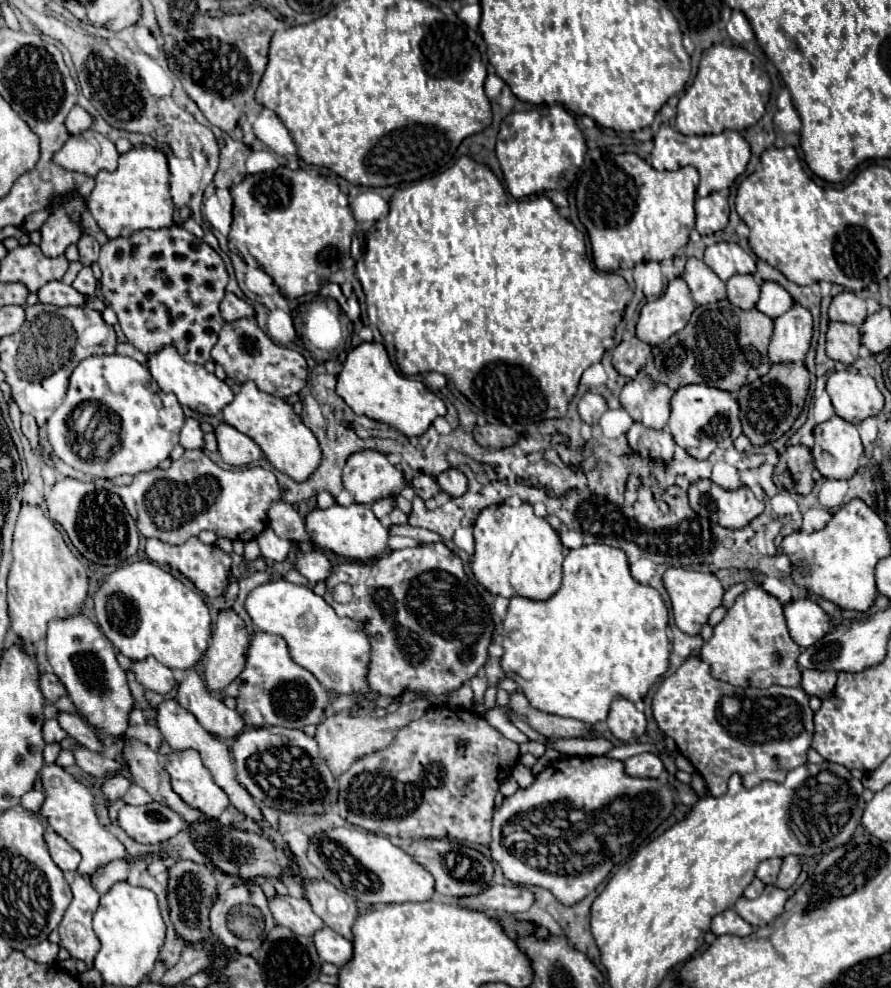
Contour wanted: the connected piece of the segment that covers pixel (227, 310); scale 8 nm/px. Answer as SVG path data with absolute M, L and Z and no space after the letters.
M226 293L226 297L220 303L220 311L224 321L236 321L236 319L244 319L244 317L254 317L254 309L250 303L246 303L244 299L236 297L234 293Z

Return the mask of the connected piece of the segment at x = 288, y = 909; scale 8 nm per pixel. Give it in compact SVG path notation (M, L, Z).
M276 895L268 901L268 907L276 923L296 931L298 935L310 937L314 931L324 927L324 921L312 911L306 899L296 899L292 895Z

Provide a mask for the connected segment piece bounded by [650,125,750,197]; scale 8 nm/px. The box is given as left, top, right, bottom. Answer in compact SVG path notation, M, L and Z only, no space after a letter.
M662 125L660 131L654 137L654 149L652 149L652 167L658 171L676 171L678 167L692 165L700 173L700 185L698 185L698 197L710 195L720 189L728 189L738 175L744 173L746 165L750 161L750 145L746 139L736 131L724 131L720 135L698 135L698 137L686 137L678 133L670 125Z

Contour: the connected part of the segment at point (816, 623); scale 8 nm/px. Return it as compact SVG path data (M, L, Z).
M810 599L790 601L788 605L784 605L784 617L792 641L800 647L814 645L832 629L830 617Z

